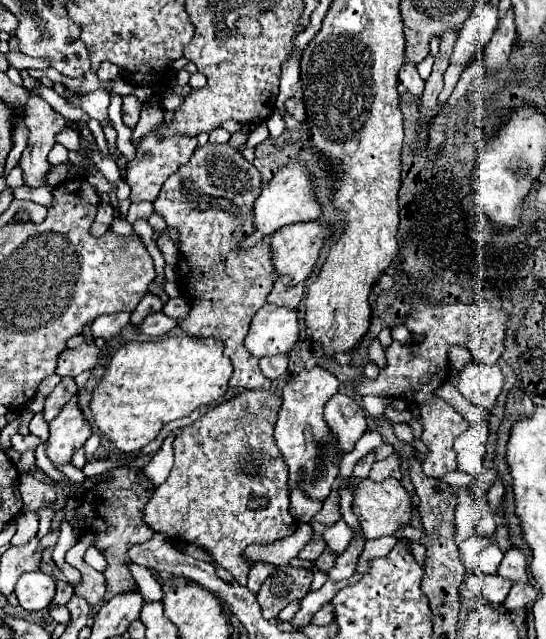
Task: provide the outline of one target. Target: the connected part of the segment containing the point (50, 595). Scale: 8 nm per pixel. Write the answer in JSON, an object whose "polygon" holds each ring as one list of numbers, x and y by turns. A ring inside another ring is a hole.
{"polygon":[[42,571,36,573,24,573,16,583,16,597,20,607,26,611,40,611,50,605,56,593,56,583,50,575,44,575]]}

